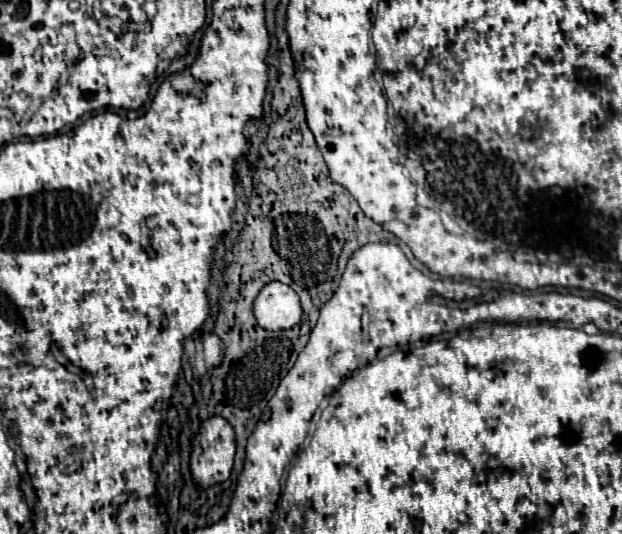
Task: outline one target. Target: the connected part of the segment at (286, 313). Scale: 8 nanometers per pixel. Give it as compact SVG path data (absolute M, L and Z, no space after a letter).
M270 282L254 300L254 316L264 330L292 328L302 318L298 294L282 282Z

